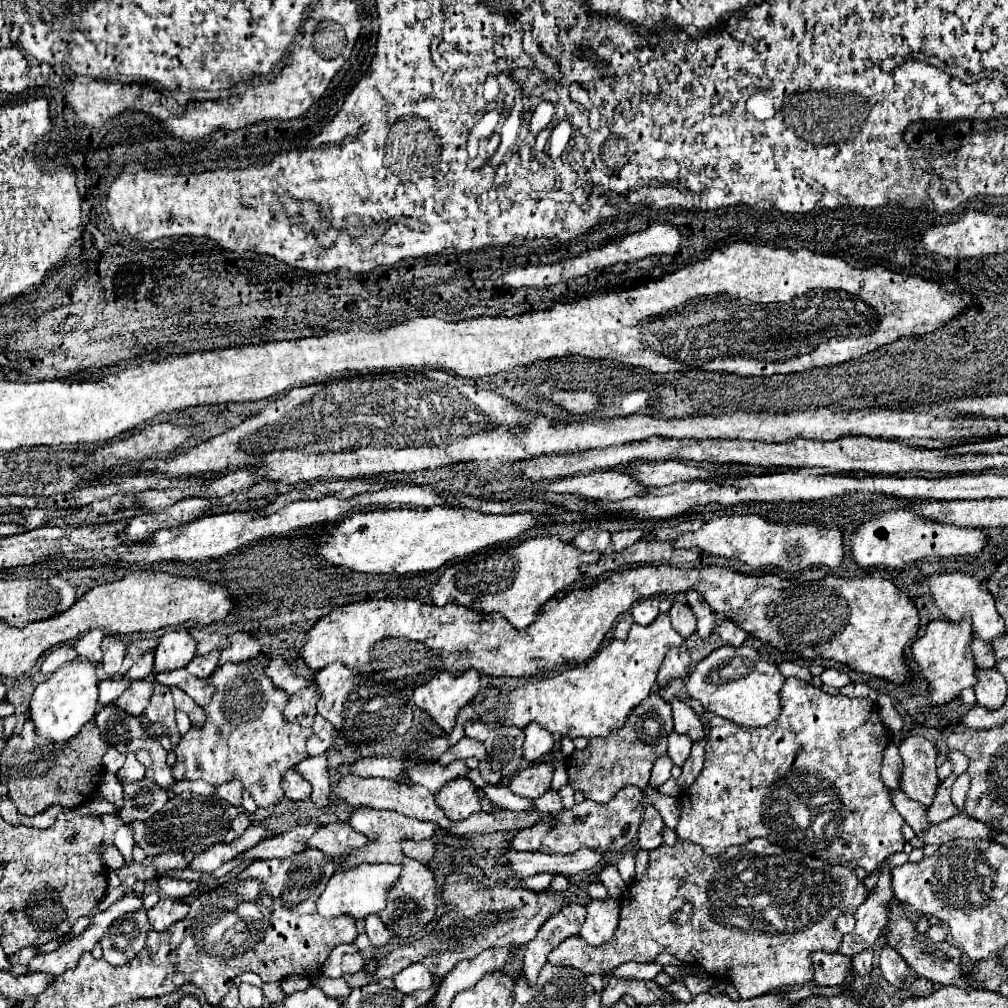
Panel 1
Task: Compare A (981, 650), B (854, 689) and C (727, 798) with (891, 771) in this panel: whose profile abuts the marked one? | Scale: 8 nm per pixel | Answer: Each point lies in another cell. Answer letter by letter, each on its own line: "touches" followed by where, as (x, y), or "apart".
A: apart
B: apart
C: touches (880, 767)

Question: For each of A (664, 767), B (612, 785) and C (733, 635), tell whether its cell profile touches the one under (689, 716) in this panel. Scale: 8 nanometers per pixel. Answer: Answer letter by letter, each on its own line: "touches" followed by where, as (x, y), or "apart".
A: apart
B: touches (672, 715)
C: apart

